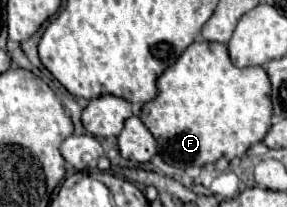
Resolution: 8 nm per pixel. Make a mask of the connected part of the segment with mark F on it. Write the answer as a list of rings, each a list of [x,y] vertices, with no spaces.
[[[193,42],[159,78],[157,98],[141,108],[141,122],[153,134],[157,142],[157,154],[171,166],[205,166],[219,158],[241,158],[249,146],[263,140],[271,126],[271,84],[267,72],[261,66],[237,68],[231,64],[227,46],[219,42]]]

